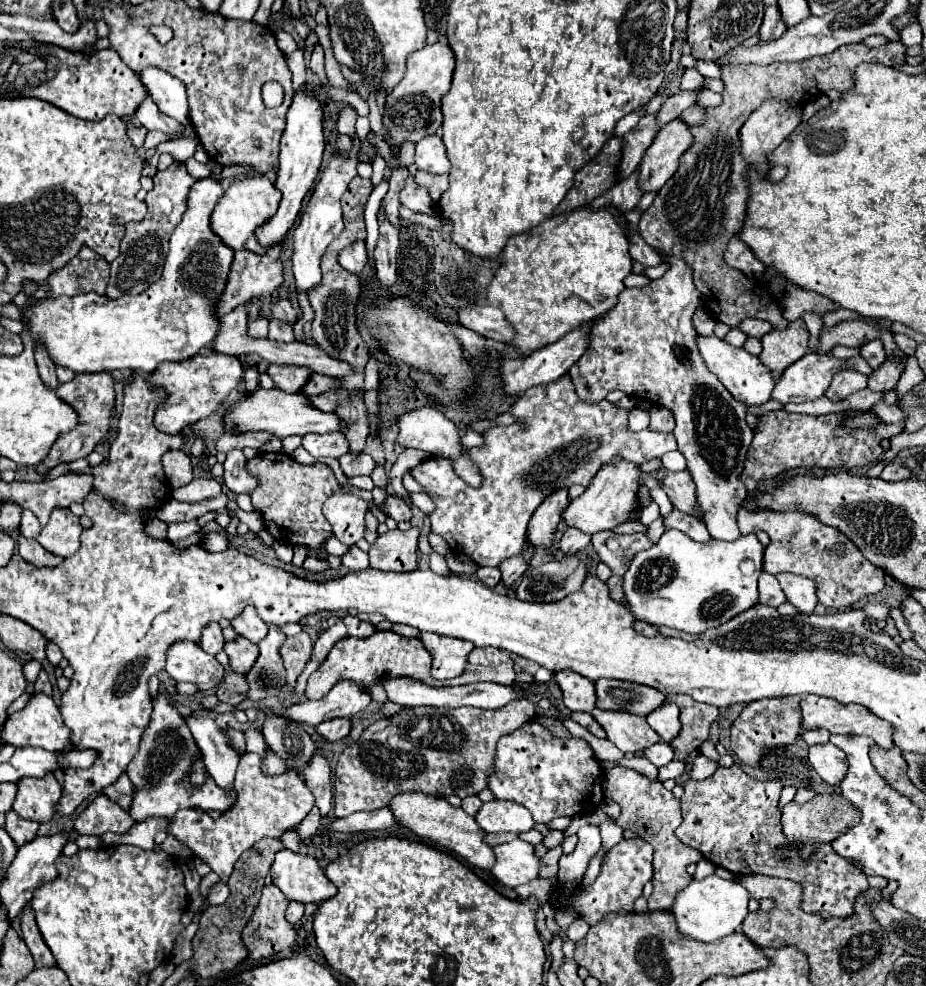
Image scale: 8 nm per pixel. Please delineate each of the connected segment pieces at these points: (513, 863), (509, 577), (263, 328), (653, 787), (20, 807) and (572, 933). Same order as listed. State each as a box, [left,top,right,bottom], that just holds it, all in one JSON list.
[[492,838,542,888],[500,558,528,592],[248,318,268,338],[602,764,702,912],[12,776,62,824],[568,916,590,942]]

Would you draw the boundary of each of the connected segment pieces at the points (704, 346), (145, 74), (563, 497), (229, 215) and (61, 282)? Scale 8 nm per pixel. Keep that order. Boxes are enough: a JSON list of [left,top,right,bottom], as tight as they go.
[[698,336,776,406],[140,68,190,124],[528,490,568,554],[212,174,280,250],[48,246,110,298]]

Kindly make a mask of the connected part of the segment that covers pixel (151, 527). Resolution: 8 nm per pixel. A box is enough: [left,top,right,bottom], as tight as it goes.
[148,518,168,538]

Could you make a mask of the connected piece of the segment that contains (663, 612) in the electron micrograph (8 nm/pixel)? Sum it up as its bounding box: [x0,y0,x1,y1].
[624,530,764,636]

